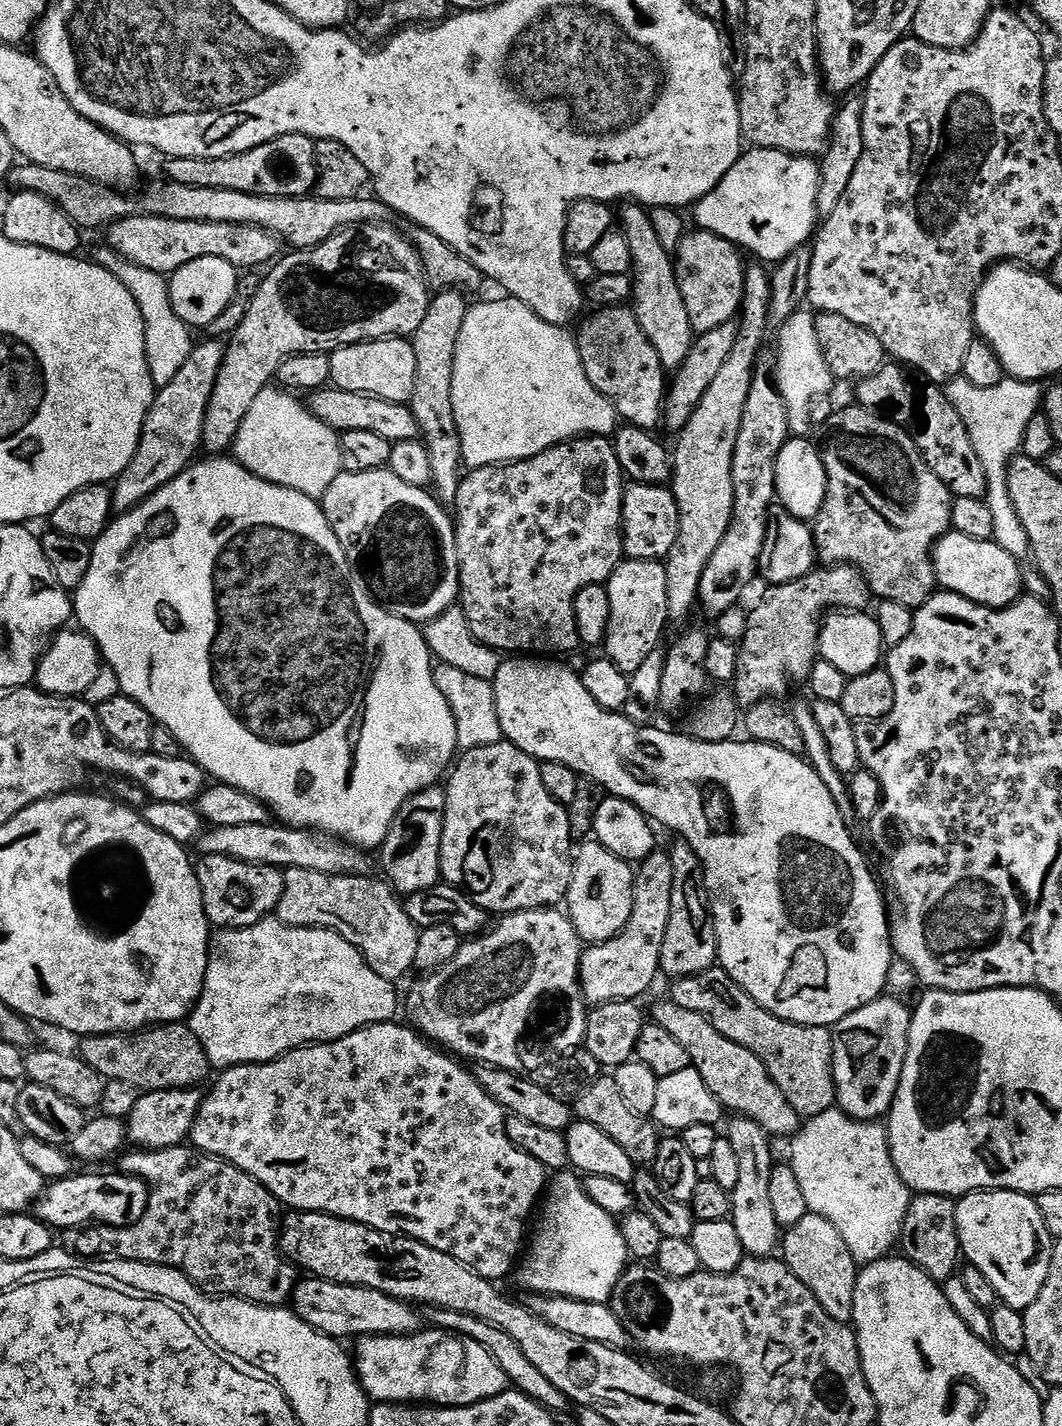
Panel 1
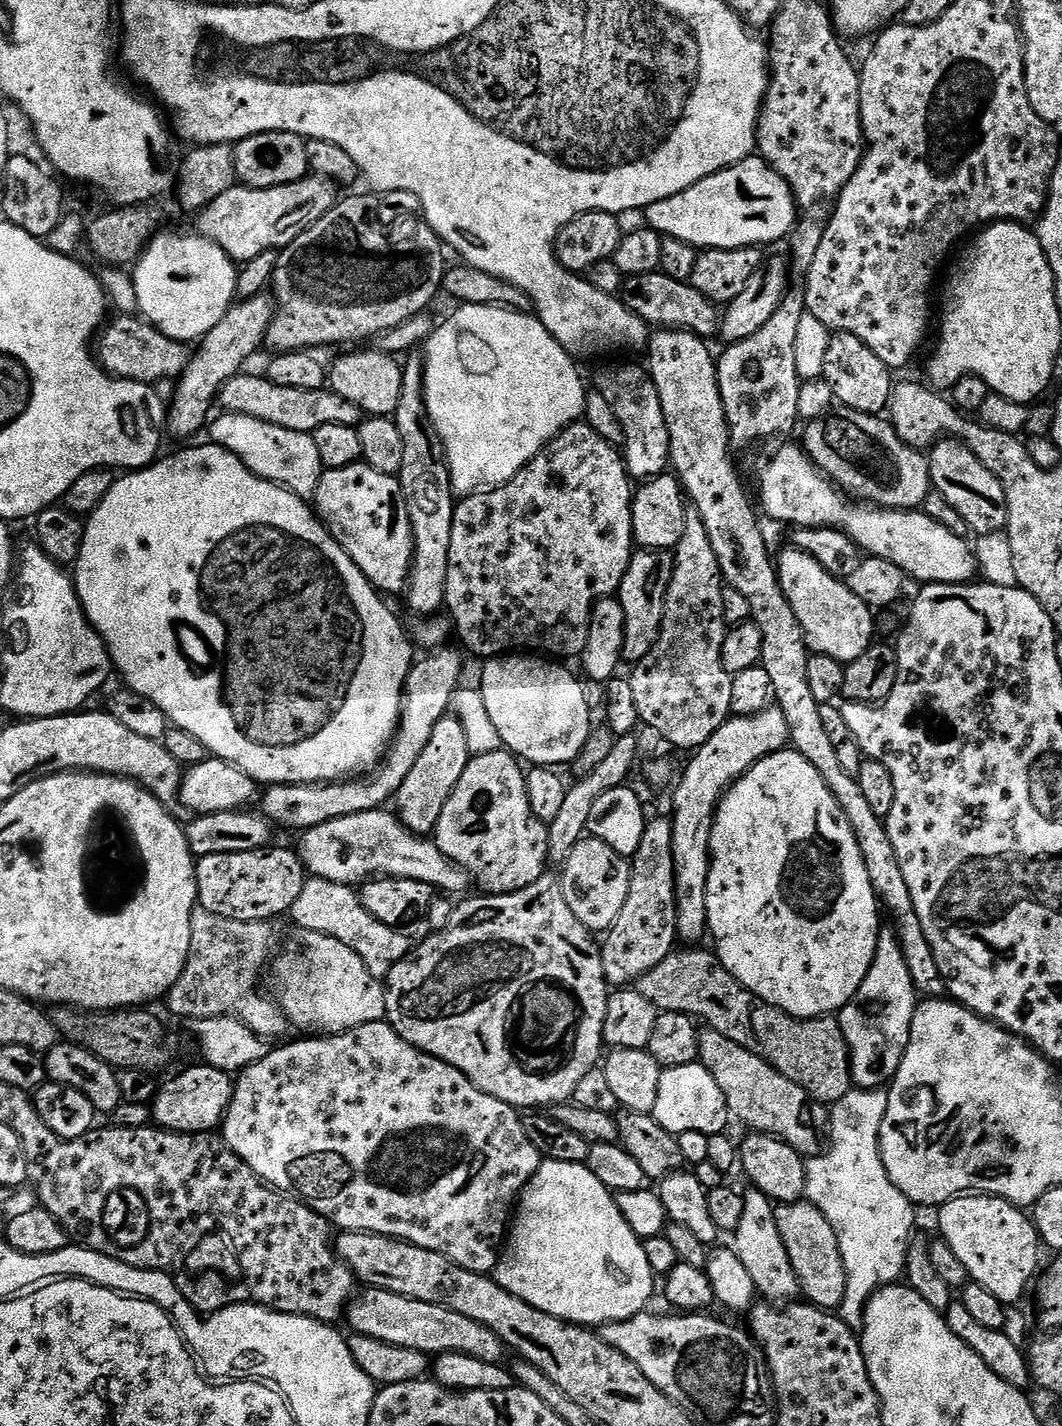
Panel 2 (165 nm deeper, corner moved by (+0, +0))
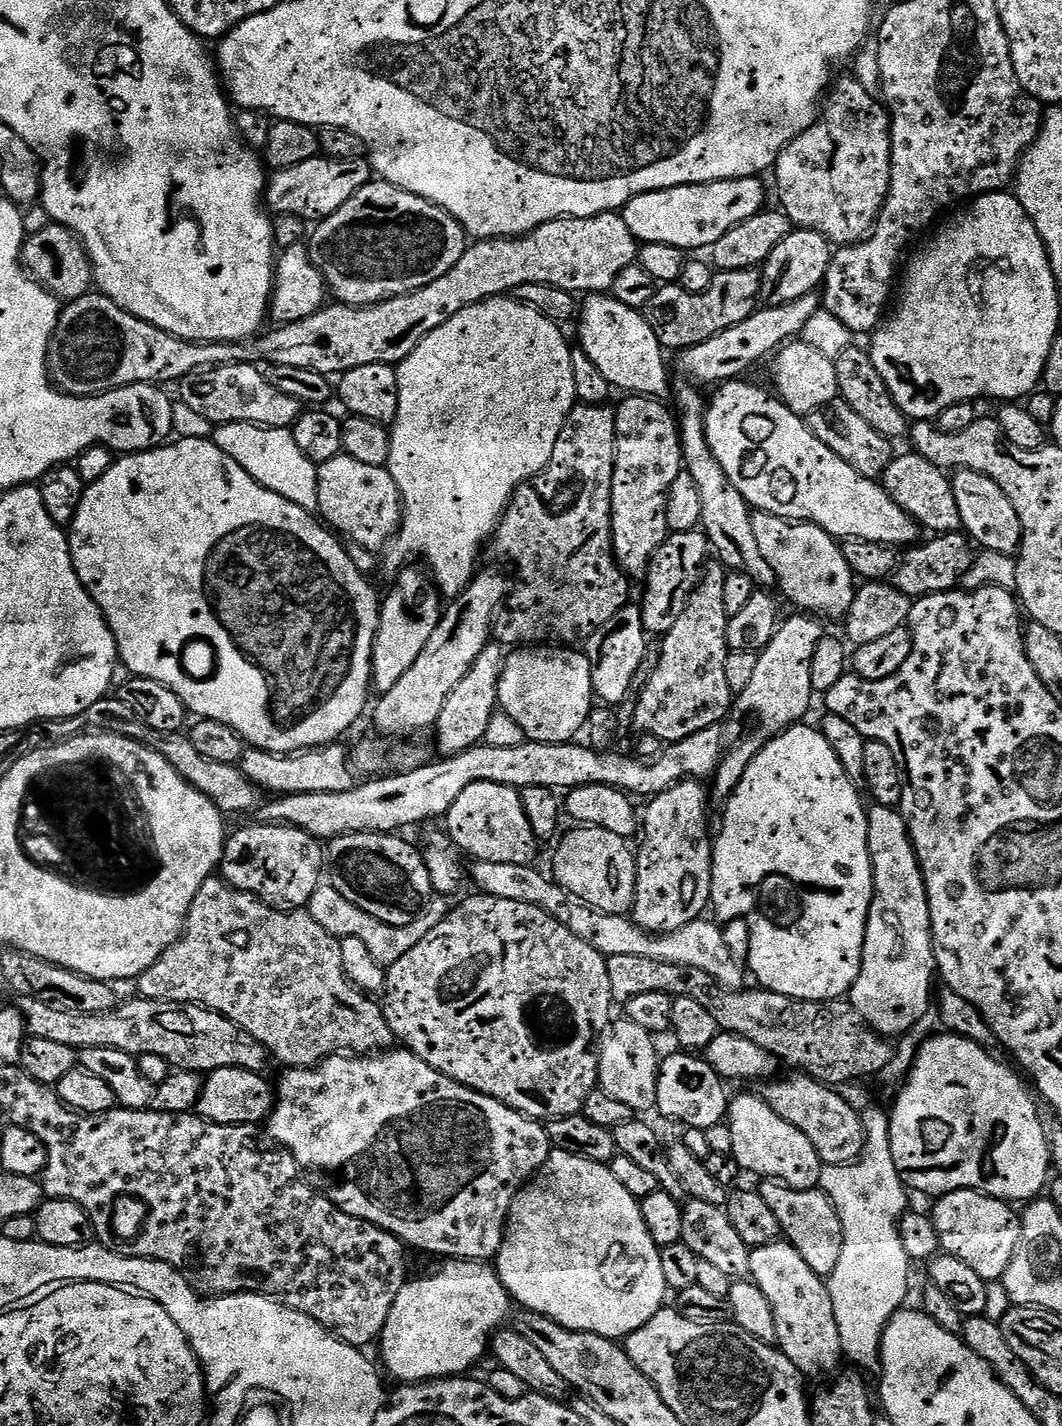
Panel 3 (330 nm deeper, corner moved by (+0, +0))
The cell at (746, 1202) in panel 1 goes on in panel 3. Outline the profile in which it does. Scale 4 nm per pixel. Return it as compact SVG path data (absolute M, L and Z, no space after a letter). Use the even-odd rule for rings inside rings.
M777 1242L767 1244L761 1248L753 1248L750 1251L748 1263L748 1276L751 1283L758 1286L758 1290L768 1303L768 1309L774 1318L774 1330L776 1331L776 1344L779 1351L784 1351L783 1359L789 1365L797 1368L797 1373L805 1372L808 1376L820 1376L823 1372L832 1372L842 1361L842 1338L838 1338L838 1324L834 1322L834 1312L830 1302L827 1283L801 1260L801 1255L794 1250L792 1244Z

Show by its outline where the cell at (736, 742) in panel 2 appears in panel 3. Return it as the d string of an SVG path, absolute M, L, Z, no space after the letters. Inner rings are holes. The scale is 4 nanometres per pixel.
M795 614L788 621L781 623L776 629L774 638L766 650L762 650L756 658L754 674L746 690L742 690L735 697L734 712L740 716L749 716L752 719L752 729L745 734L744 740L729 747L720 764L711 777L710 796L713 801L727 802L736 791L738 782L742 782L742 774L746 774L746 766L760 749L774 736L801 723L805 719L808 707L812 704L814 693L810 682L810 662L814 662L814 650L818 650L818 642L823 640L826 629L821 621L811 614Z

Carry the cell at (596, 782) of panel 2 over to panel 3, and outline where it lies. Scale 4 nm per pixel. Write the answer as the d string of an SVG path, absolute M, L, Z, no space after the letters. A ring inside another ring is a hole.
M481 895L479 899L468 900L457 908L455 905L444 920L438 922L438 926L434 926L430 934L426 934L426 938L422 938L422 942L414 946L414 950L410 950L410 954L402 954L398 962L387 965L382 989L384 995L382 1007L393 1037L397 1041L401 1040L404 1043L401 1045L407 1051L422 1058L422 1062L426 1062L434 1070L458 1081L462 1086L481 1092L483 1096L502 1102L507 1108L521 1112L529 1120L551 1122L583 1113L584 1100L598 1084L596 1078L598 1058L594 1051L594 1045L598 1040L598 1029L609 1019L608 1007L613 1007L614 1004L606 974L607 959L600 956L598 950L586 946L582 938L574 938L574 934L563 931L559 924L550 923L549 917L543 915L538 906L486 895Z

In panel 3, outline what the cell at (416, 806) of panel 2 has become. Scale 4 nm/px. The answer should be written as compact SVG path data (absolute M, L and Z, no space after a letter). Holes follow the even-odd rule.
M486 647L482 650L482 654L478 654L478 658L470 666L462 682L458 682L454 690L450 690L450 698L446 698L446 703L442 706L442 714L438 714L434 733L436 732L436 744L440 747L441 757L458 756L468 748L477 747L492 724L492 715L497 715L496 686L502 667L502 655L500 656L499 652L501 649L495 647Z

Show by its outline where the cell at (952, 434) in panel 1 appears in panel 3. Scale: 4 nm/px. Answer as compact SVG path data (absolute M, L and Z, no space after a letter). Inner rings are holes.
M957 471L951 477L954 502L958 504L961 529L985 552L1015 557L1020 550L1022 529L1020 519L1006 494L992 480L977 472Z

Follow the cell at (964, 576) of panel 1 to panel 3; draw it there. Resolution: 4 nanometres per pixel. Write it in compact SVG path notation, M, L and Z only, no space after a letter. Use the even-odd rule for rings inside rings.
M725 382L719 387L715 389L716 397L713 398L713 400L710 400L710 403L707 405L705 414L704 414L704 429L706 430L706 438L708 439L708 449L712 452L712 457L718 462L718 466L722 466L722 470L726 474L726 478L728 479L729 484L731 484L732 489L736 491L738 494L742 494L742 498L746 503L748 503L749 509L755 510L757 513L766 515L766 516L776 516L779 518L779 520L791 520L793 522L803 522L805 524L815 524L817 528L821 528L822 531L828 533L829 536L833 538L841 538L840 536L845 536L843 539L848 542L856 541L856 542L863 542L866 544L879 544L881 546L901 546L900 544L908 544L907 546L912 546L917 543L916 540L916 532L918 533L918 525L916 521L910 519L910 517L905 514L905 512L901 511L899 507L897 507L896 503L888 497L888 493L884 491L883 487L875 479L866 477L866 476L859 476L859 474L854 471L846 462L842 462L842 458L838 458L836 454L830 451L829 448L825 446L821 442L819 438L811 432L811 430L808 428L805 417L802 416L796 416L794 413L791 412L790 409L787 408L787 406L783 403L783 401L779 398L777 398L775 395L770 394L770 396L767 396L766 393L756 390L746 384L740 384L744 382Z

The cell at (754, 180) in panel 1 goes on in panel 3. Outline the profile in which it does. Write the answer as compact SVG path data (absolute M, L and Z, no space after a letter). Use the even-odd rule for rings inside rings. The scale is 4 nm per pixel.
M747 176L746 178L738 178L737 180L719 180L718 182L710 182L709 184L687 184L686 186L678 186L677 188L647 192L641 196L635 196L632 201L625 204L622 209L622 215L626 226L630 230L630 234L640 244L665 244L666 246L674 246L675 248L685 250L691 250L691 248L704 248L704 250L708 250L711 249L714 242L718 242L718 238L722 238L722 234L726 234L726 230L730 230L734 226L746 222L746 218L754 218L759 212L765 211L766 204L764 204L764 184L762 181L763 179Z

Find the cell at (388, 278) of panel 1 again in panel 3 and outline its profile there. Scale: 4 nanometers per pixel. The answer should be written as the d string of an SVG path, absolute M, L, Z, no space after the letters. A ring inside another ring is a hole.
M369 182L366 186L362 186L362 190L358 190L354 194L354 198L350 198L350 202L346 202L334 214L323 217L313 228L316 229L313 232L311 229L310 235L306 240L310 262L319 270L320 277L323 278L325 285L330 289L331 299L346 304L350 308L367 308L370 304L380 304L383 300L405 296L414 290L422 290L422 286L430 286L430 282L438 282L438 278L442 278L442 274L450 271L458 262L458 258L462 258L466 247L464 229L448 212L443 212L441 208L431 204L428 200L423 200L421 196L415 196L413 192L407 192L401 188L395 188L393 184L385 184L383 182Z

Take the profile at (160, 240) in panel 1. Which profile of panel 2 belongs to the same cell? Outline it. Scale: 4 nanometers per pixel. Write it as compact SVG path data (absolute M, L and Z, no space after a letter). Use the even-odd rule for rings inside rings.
M309 174L303 180L286 186L237 186L226 190L226 194L214 198L210 206L198 213L199 235L213 240L237 265L245 264L250 258L258 258L258 254L283 250L338 203L337 185L328 180Z

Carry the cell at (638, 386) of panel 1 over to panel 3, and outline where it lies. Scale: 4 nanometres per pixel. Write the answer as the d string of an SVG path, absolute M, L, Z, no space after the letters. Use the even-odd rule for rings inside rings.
M650 396L623 397L620 405L615 405L616 413L616 461L612 479L612 555L625 577L643 577L648 571L652 555L660 549L670 533L664 518L664 507L668 501L668 491L674 478L682 475L684 455L680 449L678 421L671 411L663 408L659 399Z

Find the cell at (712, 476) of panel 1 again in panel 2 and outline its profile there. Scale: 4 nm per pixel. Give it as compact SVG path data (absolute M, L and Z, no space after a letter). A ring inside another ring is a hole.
M689 511L686 518L686 530L674 550L676 565L670 578L670 586L666 594L666 610L662 618L662 626L650 654L646 658L635 661L636 668L630 673L630 690L634 690L634 706L638 706L640 724L653 728L662 739L676 748L695 750L716 733L732 716L730 706L730 686L733 673L722 666L722 642L729 630L722 610L722 594L725 590L724 577L720 574L718 558L714 548L710 546L710 534L706 534L706 526L702 526L702 518Z

